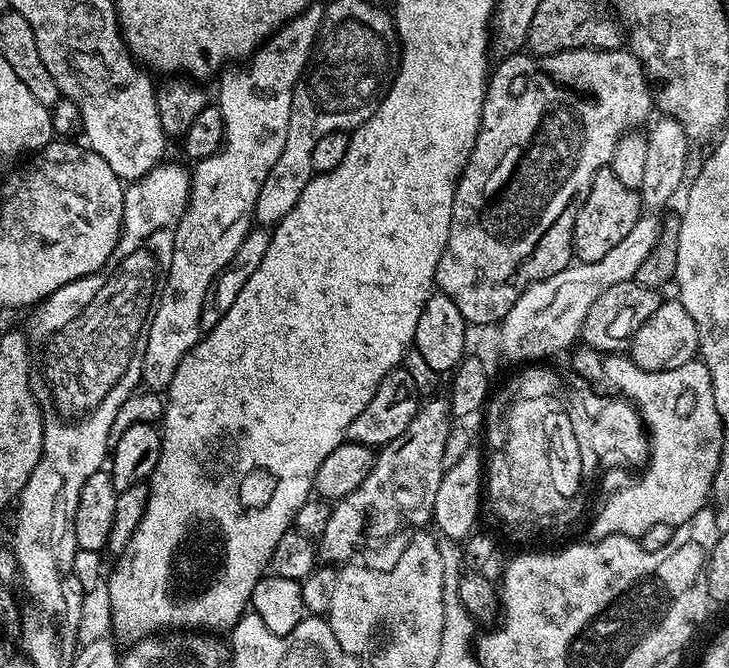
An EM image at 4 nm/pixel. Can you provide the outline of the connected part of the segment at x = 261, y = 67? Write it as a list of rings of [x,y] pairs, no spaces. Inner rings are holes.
[[[312,3],[306,11],[278,29],[261,48],[248,57],[243,66],[229,66],[219,73],[218,107],[224,123],[224,143],[214,155],[206,157],[205,160],[195,161],[190,172],[192,177],[190,198],[182,214],[182,222],[178,222],[178,230],[174,234],[174,254],[170,262],[170,270],[157,299],[156,310],[152,314],[148,331],[146,354],[140,375],[145,389],[167,389],[168,383],[174,378],[174,370],[178,370],[178,362],[182,362],[184,355],[202,338],[200,319],[202,302],[206,302],[206,290],[210,290],[216,276],[232,261],[238,246],[242,246],[242,242],[253,227],[252,215],[258,212],[262,182],[266,182],[266,174],[270,174],[274,162],[278,162],[278,154],[282,154],[282,146],[286,146],[286,130],[290,130],[292,95],[296,84],[308,67],[308,58],[316,47],[316,37],[320,34],[324,10],[323,3]]]

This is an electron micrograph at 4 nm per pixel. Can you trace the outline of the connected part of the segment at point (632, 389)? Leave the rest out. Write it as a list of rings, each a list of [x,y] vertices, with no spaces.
[[[608,354],[603,357],[605,378],[609,385],[613,384],[621,397],[627,398],[639,409],[647,434],[650,437],[650,459],[646,465],[646,473],[637,484],[616,492],[600,508],[600,513],[589,526],[589,537],[601,540],[610,535],[630,536],[638,538],[650,526],[658,526],[658,522],[670,525],[681,524],[698,510],[709,503],[710,497],[704,493],[704,460],[702,460],[702,434],[706,431],[704,416],[713,415],[711,376],[701,362],[693,362],[686,366],[678,366],[665,372],[643,372],[635,362],[624,354]]]

